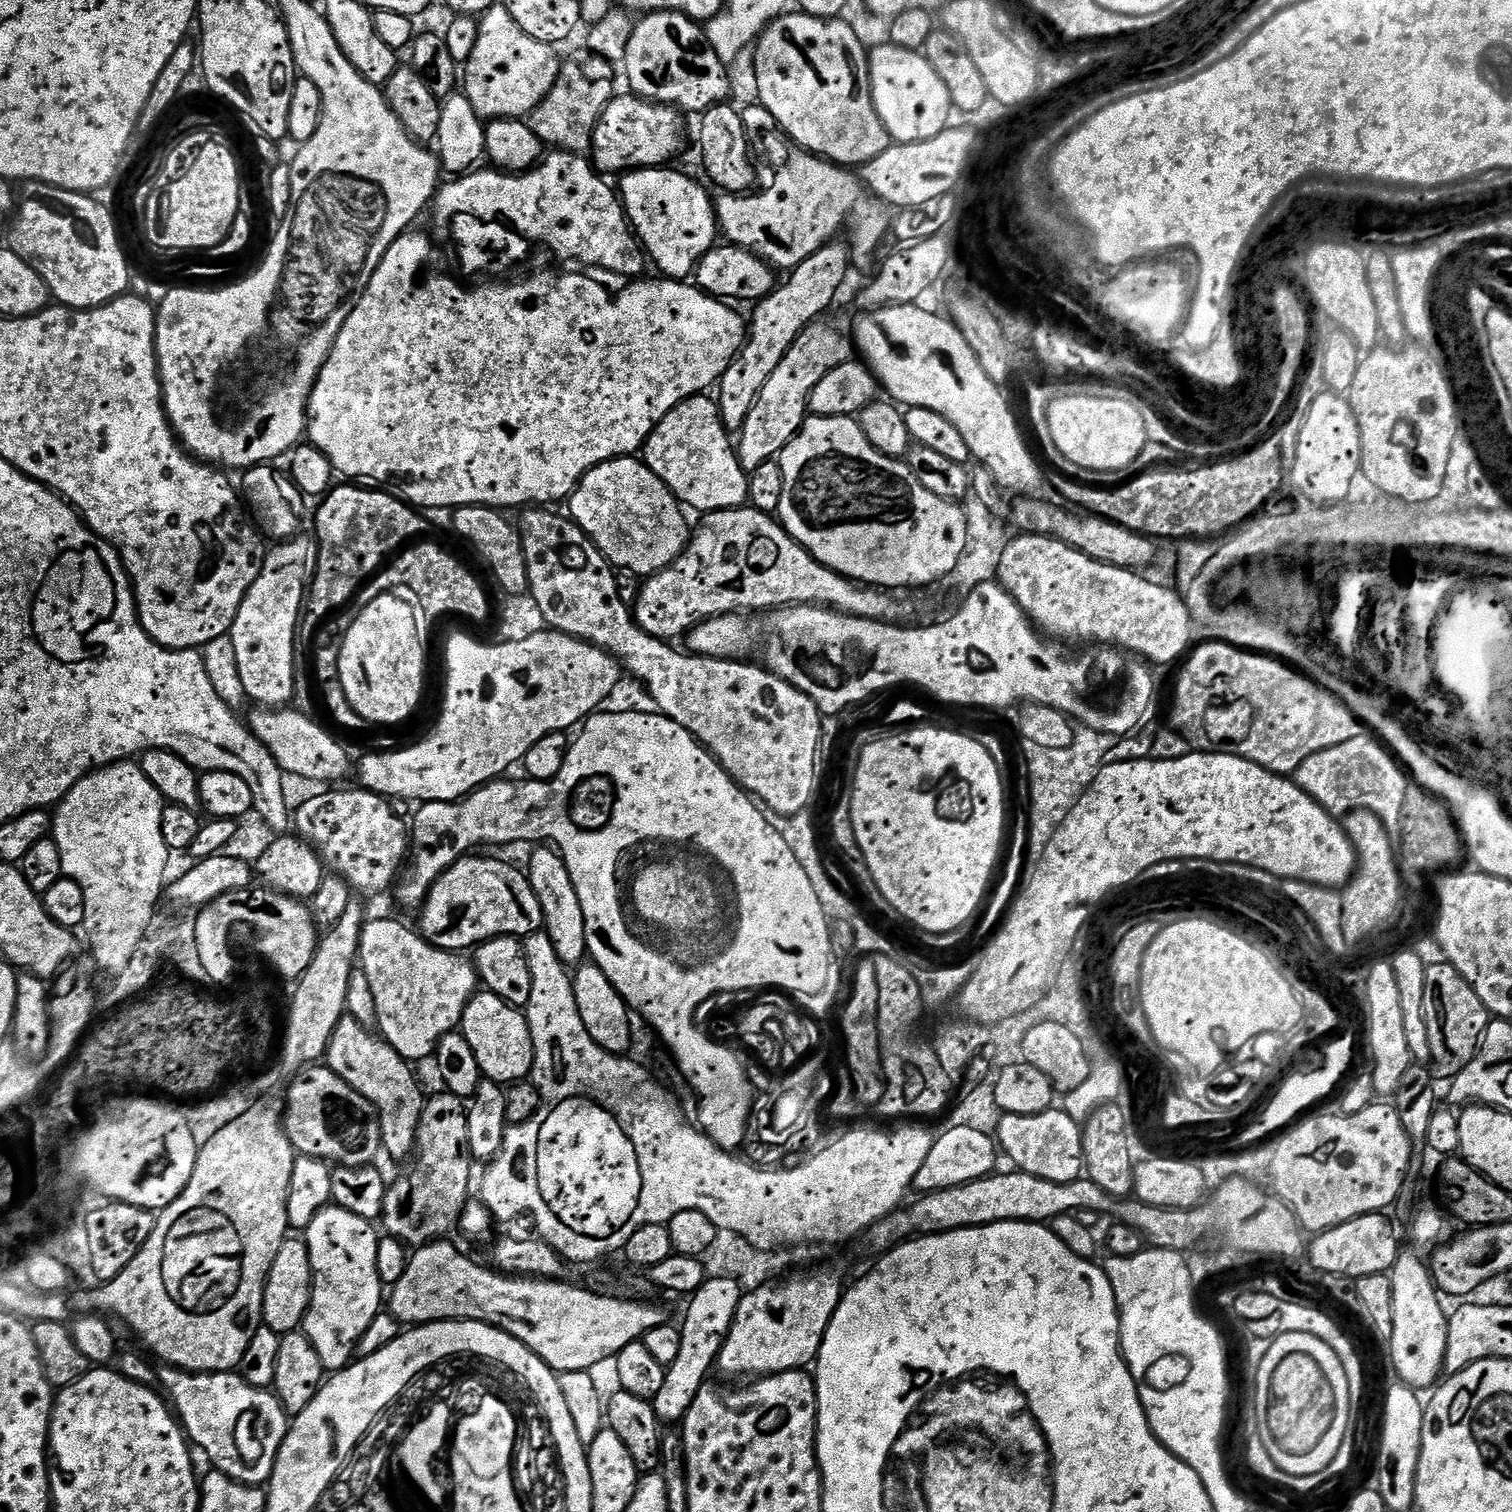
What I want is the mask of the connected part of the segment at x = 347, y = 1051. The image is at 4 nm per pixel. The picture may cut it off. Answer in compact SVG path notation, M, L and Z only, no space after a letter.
M348 1014L332 1031L326 1053L326 1067L374 1105L380 1121L383 1151L389 1152L396 1160L404 1160L407 1156L409 1159L416 1150L418 1122L426 1103L426 1095L412 1073L413 1065L403 1060L398 1050L394 1050L394 1046L390 1046L383 1036Z

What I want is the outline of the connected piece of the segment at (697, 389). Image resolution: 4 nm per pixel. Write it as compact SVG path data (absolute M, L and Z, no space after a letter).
M409 230L403 236L390 246L390 250L386 250L386 254L382 258L382 262L378 262L378 270L374 270L374 274L370 278L370 282L366 286L366 290L360 295L359 302L354 306L354 310L350 314L350 318L346 318L346 322L342 326L342 330L338 330L338 338L334 342L334 346L330 350L330 354L326 358L326 362L322 366L322 370L316 379L316 385L312 387L312 392L308 395L308 413L306 415L306 440L307 443L313 444L318 450L322 450L322 454L326 454L326 458L332 463L333 469L337 473L340 472L344 478L356 478L352 476L365 476L365 481L376 482L372 480L393 480L400 489L399 495L407 500L409 504L417 509L426 507L450 507L458 509L460 507L470 507L472 505L487 505L489 508L497 510L507 510L506 508L520 508L525 506L556 506L559 502L567 501L572 492L580 484L580 479L588 473L591 468L598 466L607 460L616 460L620 456L630 456L639 453L643 449L644 444L648 440L648 436L656 426L662 422L666 414L683 400L690 399L692 396L698 396L707 393L708 387L719 385L721 376L726 374L726 370L732 365L733 360L740 354L741 348L744 347L746 339L746 320L735 312L735 307L729 306L725 301L708 295L707 292L697 288L695 283L681 282L678 280L670 280L667 278L656 280L648 280L649 278L640 278L635 282L628 282L624 289L612 297L602 285L596 280L591 280L588 276L579 276L576 272L564 272L559 276L556 272L536 272L533 276L528 276L525 280L516 280L513 284L500 284L504 282L480 282L477 288L463 288L456 280L451 280L448 276L432 276L429 280L424 280L419 284L416 279L424 272L424 267L432 260L432 244L433 241L423 236L417 230Z

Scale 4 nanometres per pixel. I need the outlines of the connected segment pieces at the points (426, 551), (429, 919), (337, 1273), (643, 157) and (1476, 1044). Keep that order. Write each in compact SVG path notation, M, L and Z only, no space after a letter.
M416 542L405 547L387 567L371 577L368 583L356 593L355 603L358 602L357 605L363 606L393 590L409 588L420 599L419 607L422 612L424 607L424 612L428 616L444 616L447 612L453 612L454 615L465 616L468 620L486 619L488 596L484 593L483 586L476 581L475 574L470 569L463 568L446 549L439 548L436 544L424 543Z
M480 854L454 861L434 882L419 909L419 935L435 948L460 954L463 948L475 949L496 936L523 938L543 929L542 902L538 902L527 875L504 860L476 855Z
M329 1206L323 1208L310 1222L306 1230L306 1243L312 1267L312 1297L308 1303L308 1313L304 1316L302 1331L318 1350L318 1358L322 1358L322 1366L329 1373L339 1372L347 1368L356 1356L356 1347L360 1345L362 1334L370 1330L370 1322L382 1311L380 1295L385 1295L385 1285L380 1283L378 1274L378 1242L381 1237L375 1232L373 1221L358 1218L358 1214L350 1214L350 1210Z
M635 94L627 95L617 95L609 102L592 134L590 159L596 171L601 174L609 174L608 172L623 174L634 168L658 168L672 162L672 159L684 148L685 117L675 107L654 104L650 100L641 100Z
M1447 962L1439 963L1429 963L1426 970L1426 1030L1430 1030L1433 1077L1440 1079L1441 1076L1448 1082L1476 1057L1490 1023L1490 1013L1456 967Z

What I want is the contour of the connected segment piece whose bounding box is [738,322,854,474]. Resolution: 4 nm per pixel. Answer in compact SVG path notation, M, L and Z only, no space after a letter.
M824 322L809 324L790 346L790 350L786 350L786 358L782 358L782 362L778 362L778 370L774 370L774 374L766 378L766 386L762 386L744 427L738 433L738 457L748 474L758 470L764 460L779 457L781 450L791 442L805 422L814 386L822 382L831 368L849 363L853 359L853 341L844 337L843 330L827 328L820 323Z

